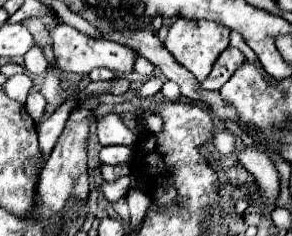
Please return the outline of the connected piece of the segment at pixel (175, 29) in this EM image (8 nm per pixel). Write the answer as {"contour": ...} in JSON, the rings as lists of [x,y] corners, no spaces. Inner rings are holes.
{"contour":[[[178,17],[170,29],[168,29],[168,37],[164,41],[164,45],[168,47],[168,51],[174,55],[174,59],[186,67],[194,77],[196,81],[204,81],[210,71],[212,71],[212,65],[216,63],[218,55],[228,47],[230,43],[230,29],[222,23],[216,23],[216,21],[196,21],[196,19],[182,19]]]}

